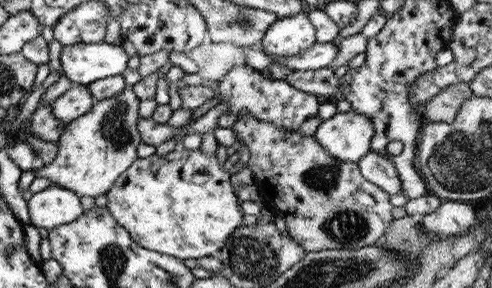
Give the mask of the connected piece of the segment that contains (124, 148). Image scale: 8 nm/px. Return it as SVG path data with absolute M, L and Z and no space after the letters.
M125 85L119 94L94 102L86 113L65 123L55 143L57 152L54 159L40 169L42 177L48 179L53 186L73 191L78 197L106 195L118 175L137 158L136 148L141 141L137 132L138 103L139 99L134 95L131 86Z

